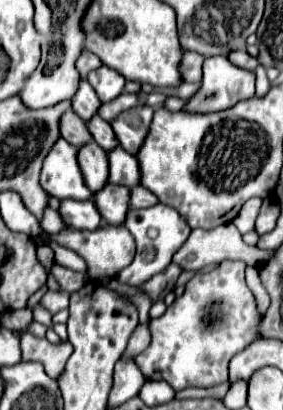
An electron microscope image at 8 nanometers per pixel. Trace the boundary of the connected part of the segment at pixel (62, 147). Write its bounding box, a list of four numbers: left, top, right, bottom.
[39,139,91,199]

